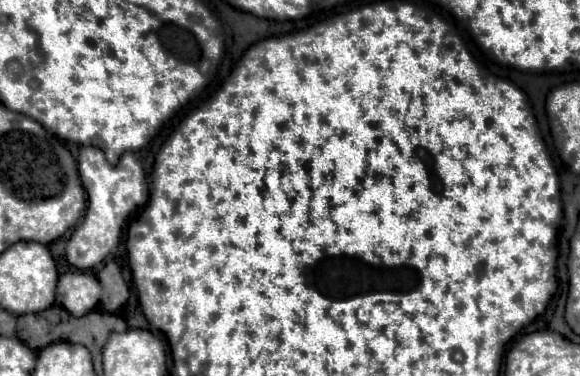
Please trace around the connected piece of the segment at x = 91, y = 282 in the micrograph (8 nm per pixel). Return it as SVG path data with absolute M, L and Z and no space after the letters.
M67 272L57 284L57 302L73 316L83 316L97 308L101 296L99 280L89 272Z

